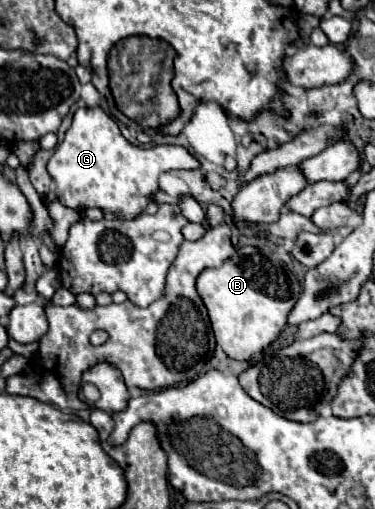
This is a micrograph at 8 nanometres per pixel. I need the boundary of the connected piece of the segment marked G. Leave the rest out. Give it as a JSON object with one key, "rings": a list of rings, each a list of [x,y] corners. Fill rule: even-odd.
{"rings":[[[103,107],[77,109],[65,139],[55,147],[47,163],[47,171],[57,185],[57,199],[65,207],[97,207],[103,213],[113,213],[117,219],[135,219],[143,215],[151,201],[151,193],[159,191],[161,173],[199,167],[199,159],[181,145],[155,145],[145,149],[129,143]]]}

